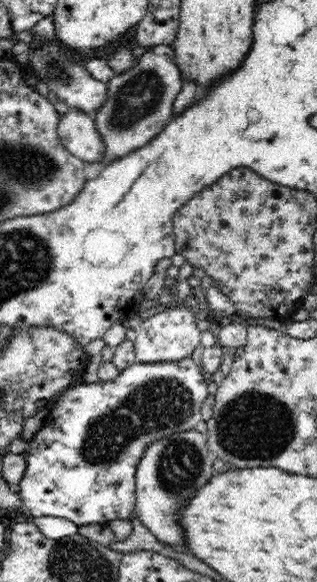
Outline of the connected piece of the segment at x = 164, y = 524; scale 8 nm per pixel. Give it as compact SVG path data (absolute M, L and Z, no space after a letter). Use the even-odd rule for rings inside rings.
M192 429L150 444L140 457L135 472L135 508L142 525L163 544L184 548L184 536L178 526L178 510L184 502L214 476L213 458L205 433Z

